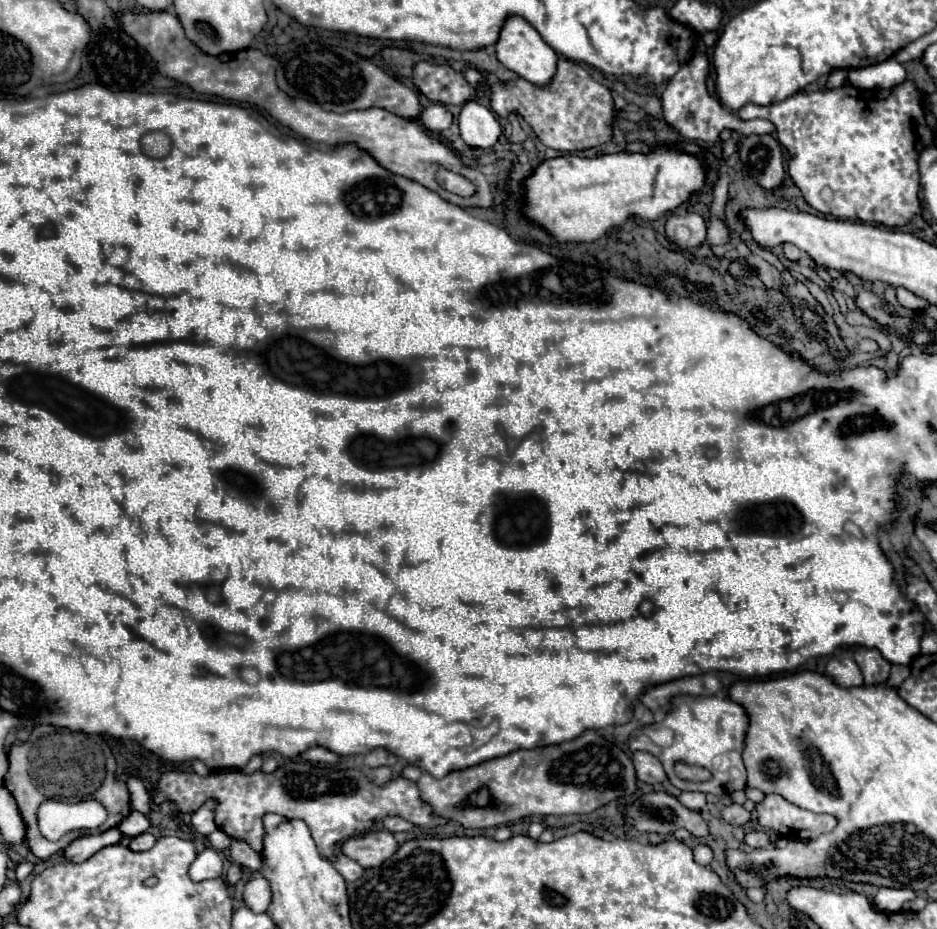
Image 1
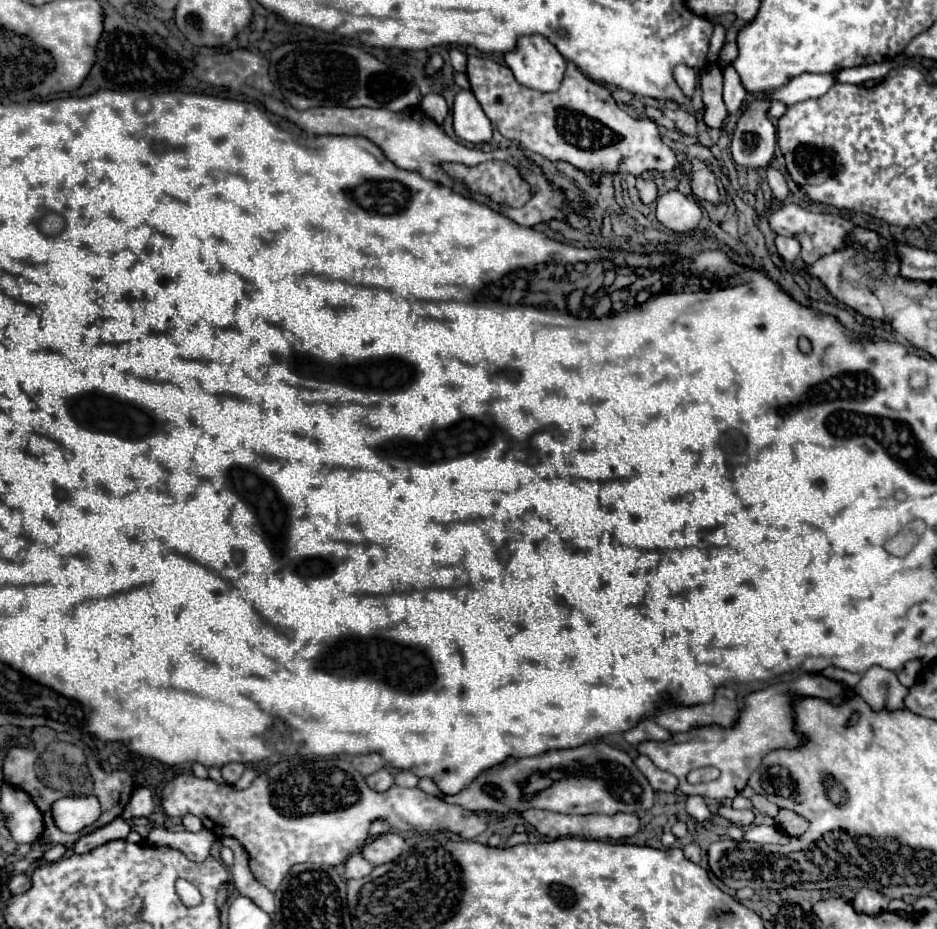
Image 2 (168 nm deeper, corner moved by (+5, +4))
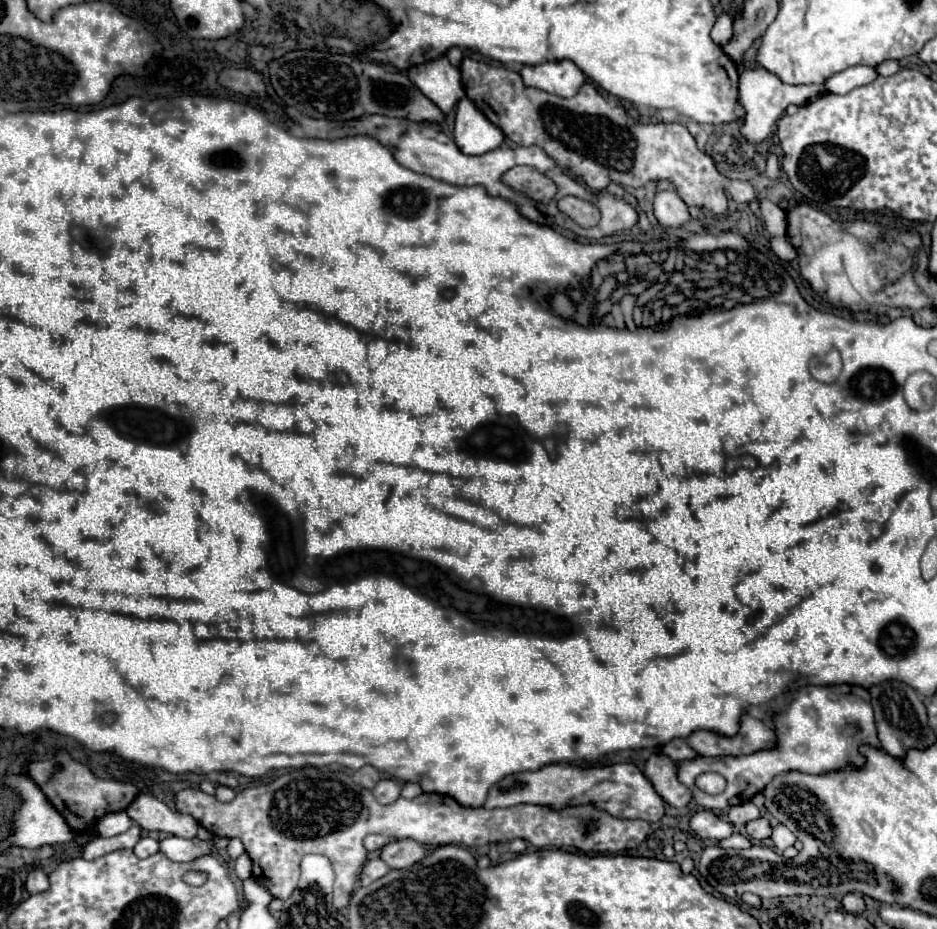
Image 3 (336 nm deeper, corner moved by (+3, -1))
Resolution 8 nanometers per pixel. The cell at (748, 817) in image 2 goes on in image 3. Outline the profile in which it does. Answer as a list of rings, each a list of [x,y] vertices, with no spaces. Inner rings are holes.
[[[765,817],[747,823],[747,835],[753,839],[767,839],[771,837],[771,823]]]

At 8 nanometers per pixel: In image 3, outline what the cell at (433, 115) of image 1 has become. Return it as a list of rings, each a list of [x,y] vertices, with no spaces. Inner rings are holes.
[[[447,57],[415,65],[409,69],[409,79],[429,97],[443,113],[449,113],[461,97],[465,97],[459,69],[449,63]]]

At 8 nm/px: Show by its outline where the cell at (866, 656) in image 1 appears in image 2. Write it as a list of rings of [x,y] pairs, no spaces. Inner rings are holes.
[[[871,666],[863,672],[855,692],[873,708],[903,708],[903,698],[907,696],[907,688],[897,680],[897,674],[879,666]]]

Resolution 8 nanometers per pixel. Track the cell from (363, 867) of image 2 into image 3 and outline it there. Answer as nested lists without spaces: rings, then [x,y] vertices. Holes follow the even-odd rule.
[[[379,857],[369,859],[361,871],[361,885],[371,885],[373,881],[381,879],[383,875],[387,875],[391,871],[389,865],[385,865],[385,861],[381,861]]]

